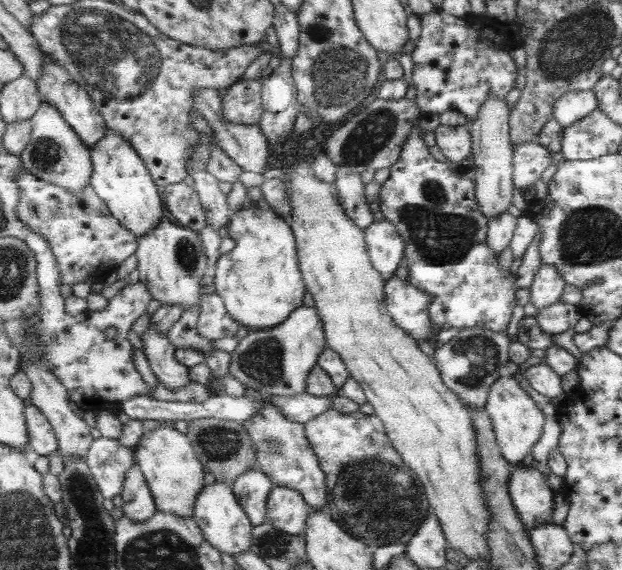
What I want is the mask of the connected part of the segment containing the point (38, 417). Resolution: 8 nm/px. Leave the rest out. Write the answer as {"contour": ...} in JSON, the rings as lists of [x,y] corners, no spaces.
{"contour":[[[31,405],[28,407],[27,416],[30,438],[32,438],[30,444],[36,453],[50,457],[53,452],[60,451],[60,441],[56,430],[42,409],[39,406]]]}

